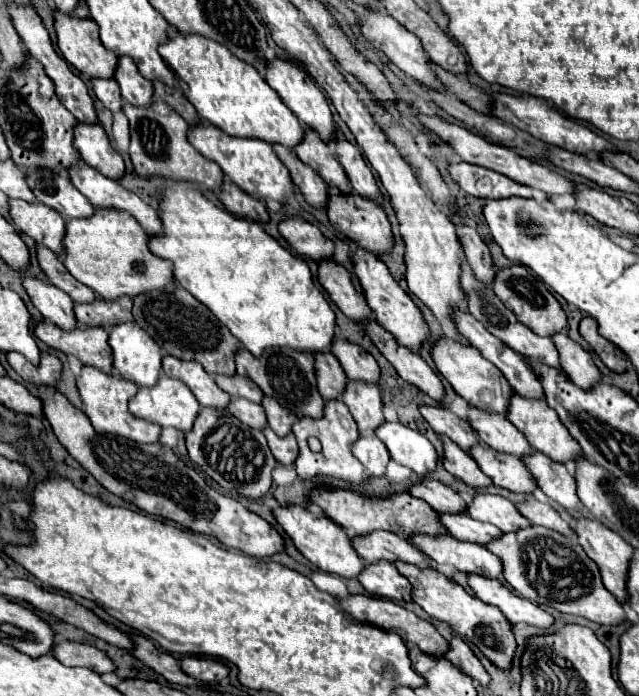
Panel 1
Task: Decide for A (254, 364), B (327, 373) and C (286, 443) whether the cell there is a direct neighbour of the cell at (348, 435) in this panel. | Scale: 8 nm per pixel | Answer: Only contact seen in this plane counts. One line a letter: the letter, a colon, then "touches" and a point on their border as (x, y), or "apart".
A: touches (315, 418)
B: touches (333, 399)
C: touches (297, 447)

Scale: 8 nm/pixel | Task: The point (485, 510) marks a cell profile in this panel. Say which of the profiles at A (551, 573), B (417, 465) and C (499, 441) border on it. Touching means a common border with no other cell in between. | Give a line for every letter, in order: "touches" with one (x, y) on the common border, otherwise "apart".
A: touches (517, 530)
B: apart
C: apart

